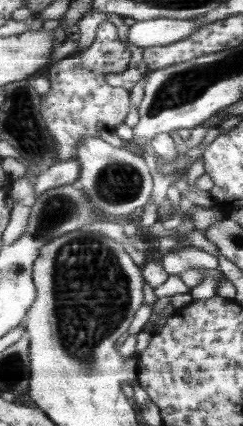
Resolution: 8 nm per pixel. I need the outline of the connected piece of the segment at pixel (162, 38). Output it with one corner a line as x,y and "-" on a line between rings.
150,18
136,21
127,33
129,43
141,49
171,44
189,36
207,22
194,19

